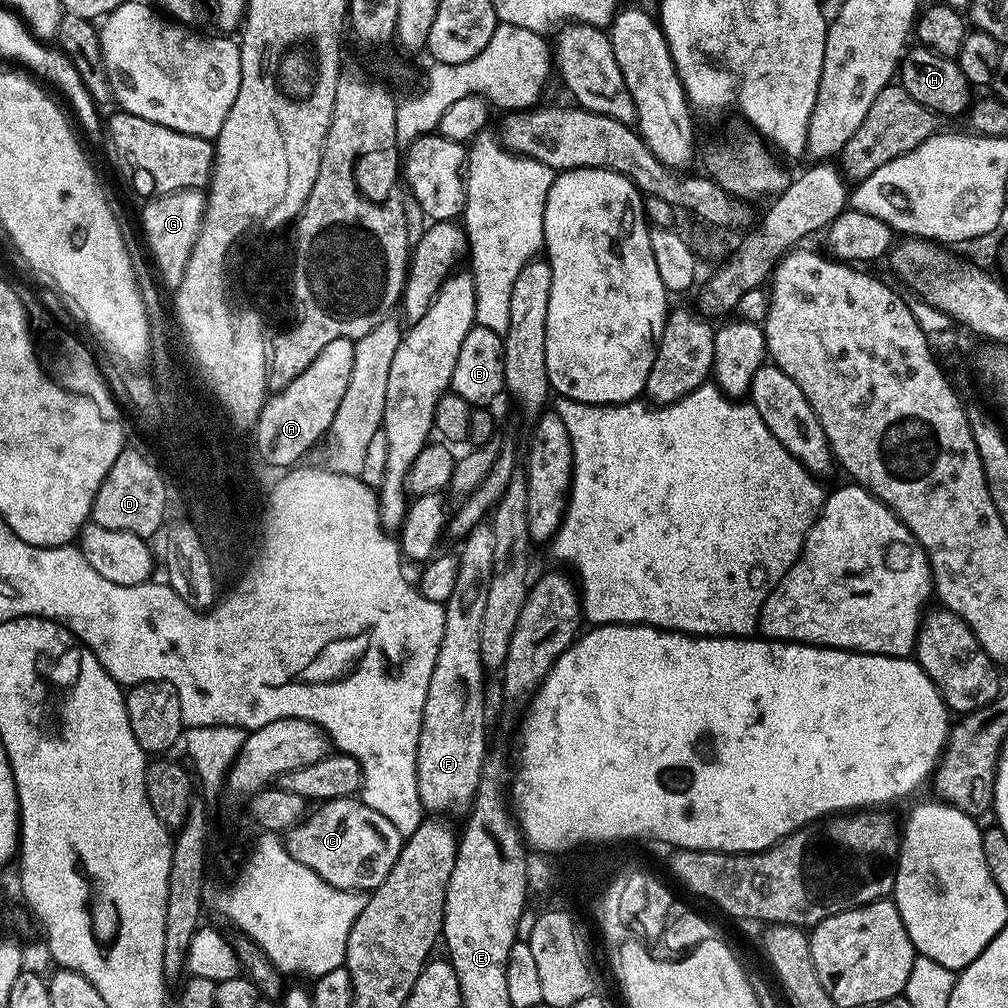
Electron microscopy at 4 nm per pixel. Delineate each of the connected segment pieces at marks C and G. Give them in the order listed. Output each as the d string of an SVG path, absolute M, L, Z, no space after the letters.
M360 798L325 800L317 808L320 809L309 811L302 823L286 833L284 849L294 862L302 862L302 866L314 870L330 886L347 892L371 893L390 874L405 837L394 830L390 818L378 814L378 810L370 810Z
M179 188L177 192L157 196L145 203L148 205L145 206L144 213L140 216L141 222L144 223L144 236L148 239L148 248L152 251L153 258L156 259L156 268L160 271L161 278L169 284L169 289L177 288L186 274L186 264L190 262L194 242L200 233L200 225L204 223L205 203L205 193L198 188Z

